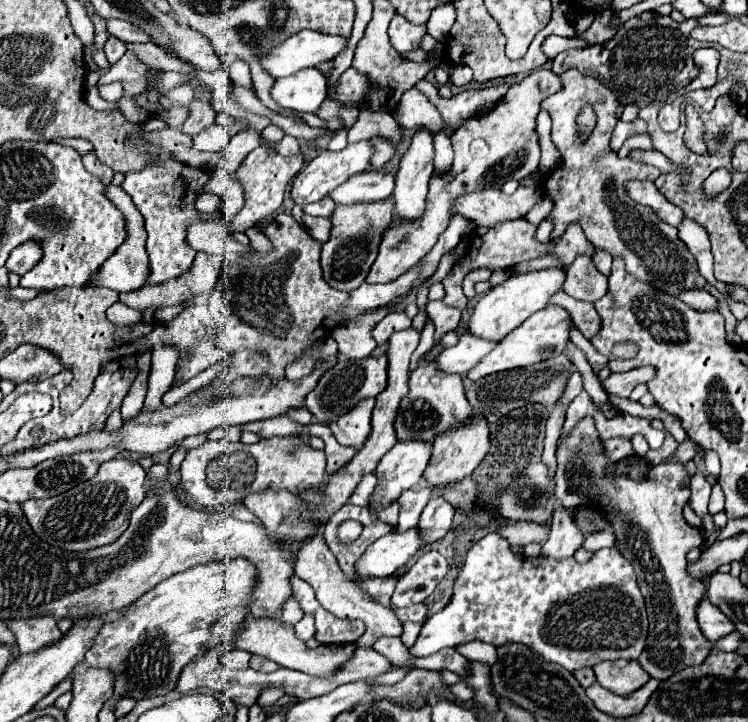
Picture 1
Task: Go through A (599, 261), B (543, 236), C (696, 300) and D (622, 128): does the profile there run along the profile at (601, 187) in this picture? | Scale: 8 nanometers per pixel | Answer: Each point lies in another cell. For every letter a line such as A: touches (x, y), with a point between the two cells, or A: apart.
A: touches (604, 251)
B: touches (551, 228)
C: touches (690, 289)
D: touches (611, 137)

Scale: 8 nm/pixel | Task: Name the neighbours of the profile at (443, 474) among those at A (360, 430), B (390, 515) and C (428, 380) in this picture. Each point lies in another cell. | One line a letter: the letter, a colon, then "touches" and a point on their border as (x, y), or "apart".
A: apart
B: apart
C: touches (453, 427)

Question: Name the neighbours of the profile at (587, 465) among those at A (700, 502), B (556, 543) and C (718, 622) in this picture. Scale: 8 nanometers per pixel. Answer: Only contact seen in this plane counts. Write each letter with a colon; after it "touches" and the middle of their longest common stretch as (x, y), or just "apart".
A: touches (690, 490)
B: touches (563, 506)
C: touches (697, 621)

